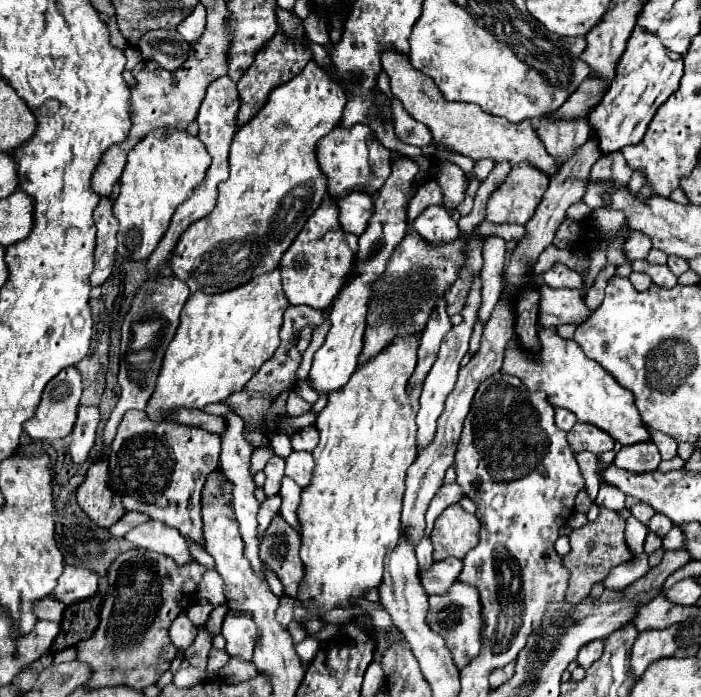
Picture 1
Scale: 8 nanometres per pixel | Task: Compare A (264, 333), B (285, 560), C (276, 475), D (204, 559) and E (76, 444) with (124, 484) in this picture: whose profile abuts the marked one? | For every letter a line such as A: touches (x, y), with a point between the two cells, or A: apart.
A: touches (156, 421)
B: apart
C: apart
D: touches (194, 540)
E: apart

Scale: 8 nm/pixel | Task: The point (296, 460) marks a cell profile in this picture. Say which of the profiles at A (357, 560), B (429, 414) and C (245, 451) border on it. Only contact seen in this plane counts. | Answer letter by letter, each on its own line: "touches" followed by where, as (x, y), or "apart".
A: touches (312, 470)
B: apart
C: apart

